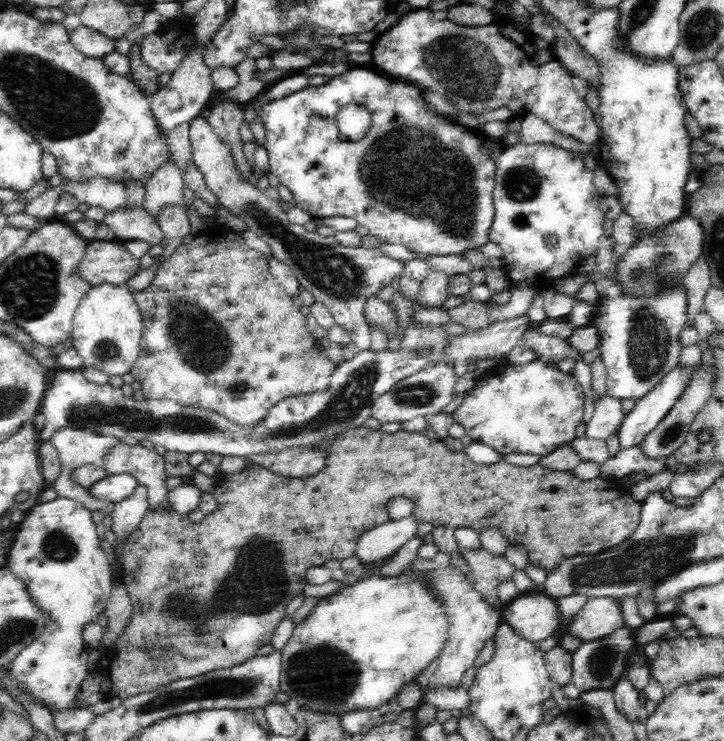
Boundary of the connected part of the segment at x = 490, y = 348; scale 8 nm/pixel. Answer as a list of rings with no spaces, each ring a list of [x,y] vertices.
[[[526,313],[450,338],[449,354],[454,358],[454,373],[462,376],[473,361],[508,356],[518,346],[518,339],[528,330],[529,322]]]

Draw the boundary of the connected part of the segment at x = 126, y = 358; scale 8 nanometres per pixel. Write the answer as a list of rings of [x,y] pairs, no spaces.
[[[100,284],[80,300],[73,316],[73,348],[83,359],[83,368],[96,368],[108,376],[122,376],[132,371],[140,353],[143,316],[135,302],[134,291],[127,284]]]

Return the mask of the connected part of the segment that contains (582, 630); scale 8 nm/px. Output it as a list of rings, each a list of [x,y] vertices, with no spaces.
[[[589,598],[570,624],[564,630],[559,630],[558,639],[570,634],[586,643],[626,627],[618,603],[618,598]]]

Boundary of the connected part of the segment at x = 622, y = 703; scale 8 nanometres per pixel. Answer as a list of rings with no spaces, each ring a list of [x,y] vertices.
[[[625,677],[618,678],[616,684],[612,686],[617,710],[625,716],[627,722],[638,721],[645,723],[649,718],[645,706],[640,702],[639,691]]]

